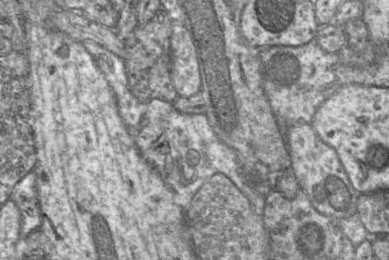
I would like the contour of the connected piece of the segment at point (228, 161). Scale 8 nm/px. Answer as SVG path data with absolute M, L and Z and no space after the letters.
M92 40L81 43L93 57L112 89L119 115L141 156L158 172L183 212L201 186L212 175L221 173L249 199L254 212L263 217L265 198L245 182L236 151L218 138L205 114L184 114L179 112L173 103L159 99L149 102L138 100L129 89L124 60Z

